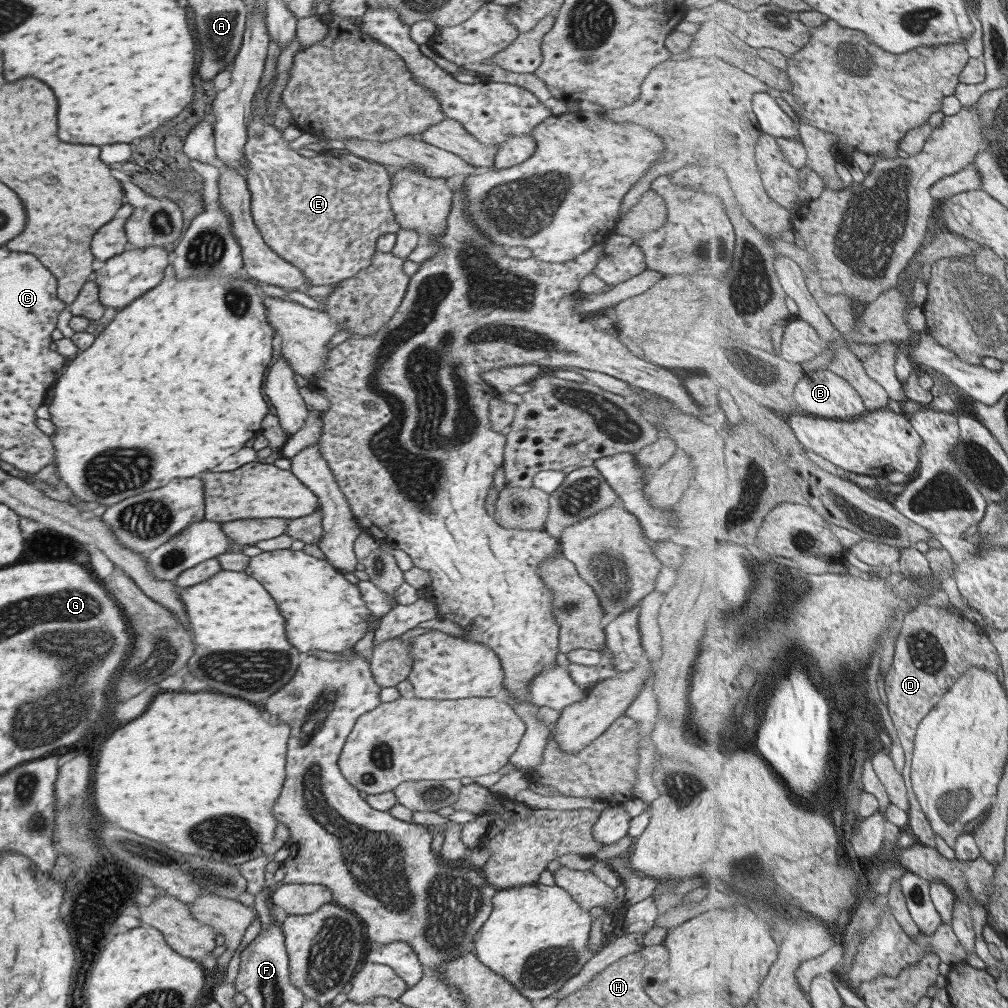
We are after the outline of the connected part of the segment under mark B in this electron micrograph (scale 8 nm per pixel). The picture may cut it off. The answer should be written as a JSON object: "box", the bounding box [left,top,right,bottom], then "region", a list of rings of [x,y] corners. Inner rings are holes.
{"box":[793,368,866,421],"region":[[[829,368],[805,373],[793,391],[795,408],[802,409],[804,413],[818,417],[828,417],[831,419],[842,419],[843,421],[854,420],[866,414],[866,404],[861,399],[858,390],[848,379],[832,372]]]}

